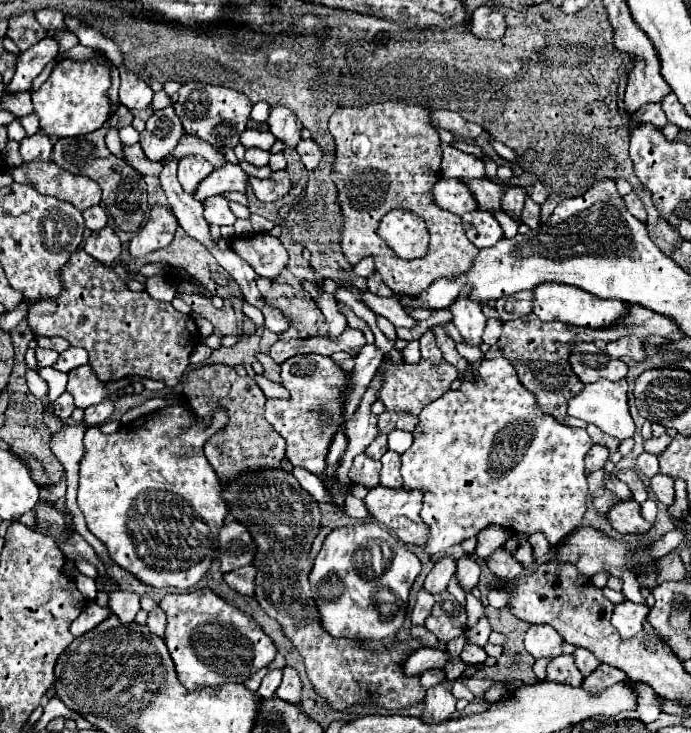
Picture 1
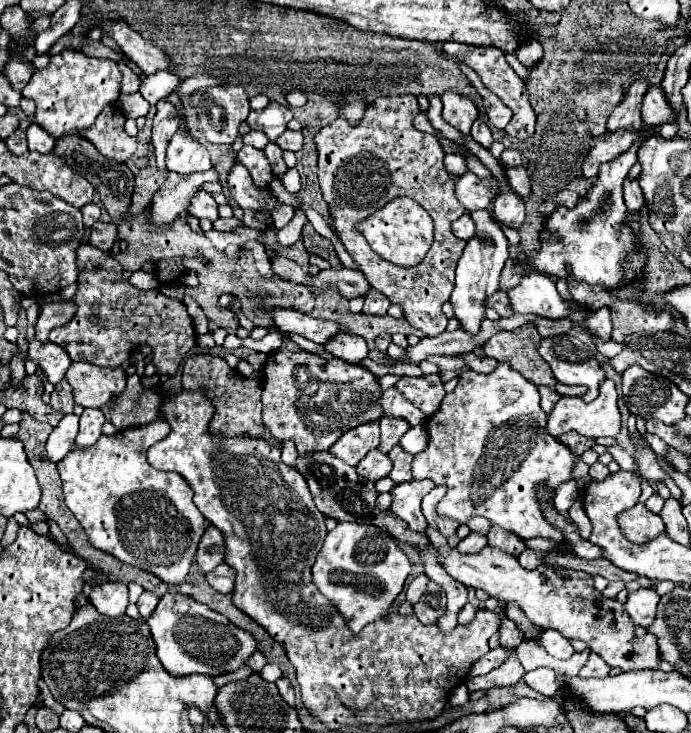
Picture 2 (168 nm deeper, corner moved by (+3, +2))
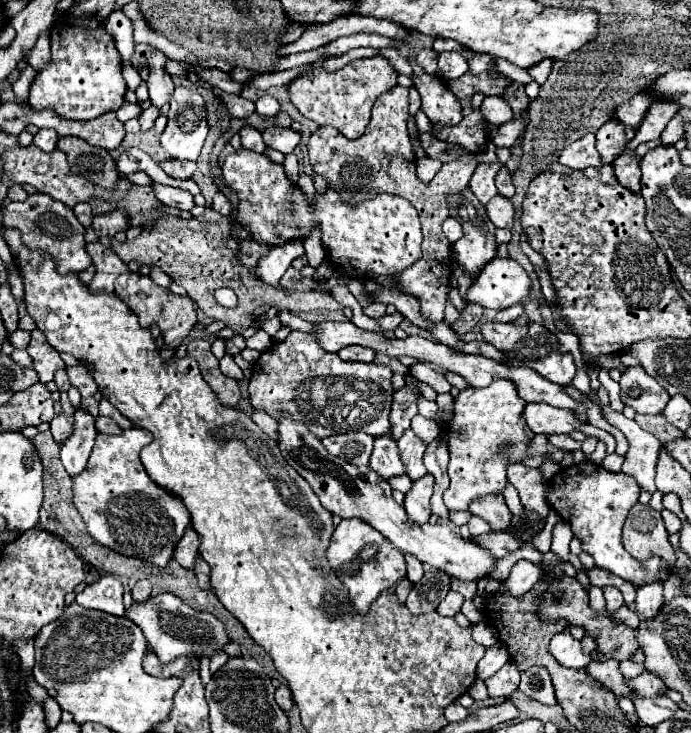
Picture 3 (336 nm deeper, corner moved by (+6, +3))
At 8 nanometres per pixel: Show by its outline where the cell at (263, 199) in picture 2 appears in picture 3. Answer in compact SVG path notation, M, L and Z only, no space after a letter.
M219 191L215 197L213 197L213 203L211 203L211 207L215 209L215 211L219 211L219 213L223 213L223 215L231 215L231 211L233 211L233 205L231 205L231 201Z

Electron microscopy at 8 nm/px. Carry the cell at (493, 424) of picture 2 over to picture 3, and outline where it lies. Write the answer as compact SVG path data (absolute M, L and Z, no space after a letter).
M499 379L491 383L489 387L467 387L459 391L454 398L454 409L451 421L443 427L443 435L447 437L449 445L449 479L451 485L447 487L443 501L449 511L467 511L469 505L485 495L503 495L509 479L507 479L507 467L521 463L523 459L529 459L529 441L535 437L531 429L527 429L527 423L523 423L523 405L527 405L523 399L519 399L519 393L515 389L513 381Z

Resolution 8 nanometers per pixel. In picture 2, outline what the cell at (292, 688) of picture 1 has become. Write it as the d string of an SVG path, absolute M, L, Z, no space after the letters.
M280 678L280 680L276 682L276 686L278 686L278 690L280 690L282 698L284 698L284 700L286 700L290 706L294 706L294 690L292 690L290 682L288 682L286 678Z

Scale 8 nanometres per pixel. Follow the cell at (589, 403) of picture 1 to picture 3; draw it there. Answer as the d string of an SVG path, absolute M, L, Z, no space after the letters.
M527 403L523 415L533 433L555 435L583 427L583 421L575 421L575 415L569 409L555 409L545 403Z

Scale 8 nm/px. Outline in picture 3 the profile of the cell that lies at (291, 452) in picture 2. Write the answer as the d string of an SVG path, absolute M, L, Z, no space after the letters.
M255 411L253 413L253 417L251 417L259 427L261 427L261 431L263 433L267 433L269 437L273 437L273 441L275 443L279 443L279 433L277 433L277 421L273 419L273 417L269 417L267 413L261 413L261 411Z

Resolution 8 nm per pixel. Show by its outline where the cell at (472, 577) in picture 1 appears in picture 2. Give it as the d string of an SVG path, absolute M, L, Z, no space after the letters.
M470 532L460 544L458 544L458 550L464 552L470 552L474 554L474 550L482 550L482 546L488 544L488 538L484 534L478 534L478 532Z

